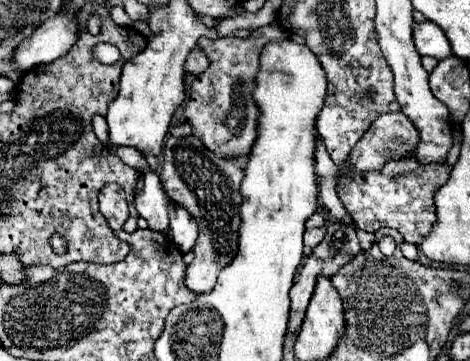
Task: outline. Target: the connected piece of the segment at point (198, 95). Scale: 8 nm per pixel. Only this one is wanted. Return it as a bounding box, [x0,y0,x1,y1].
[183,24,289,160]

